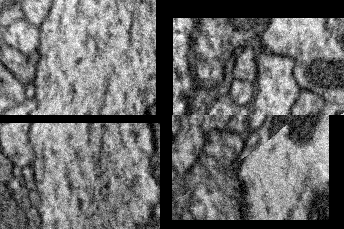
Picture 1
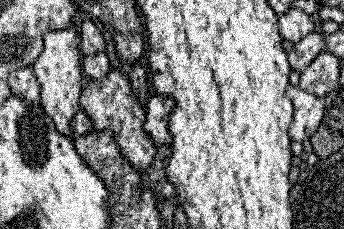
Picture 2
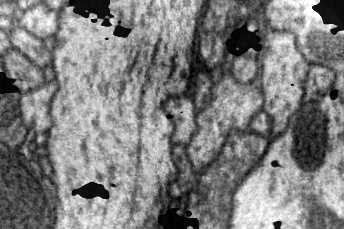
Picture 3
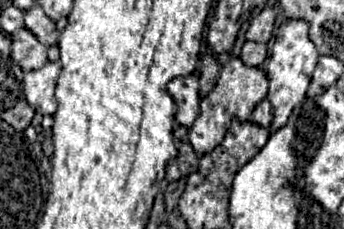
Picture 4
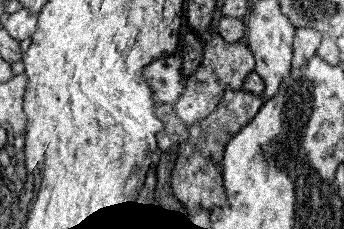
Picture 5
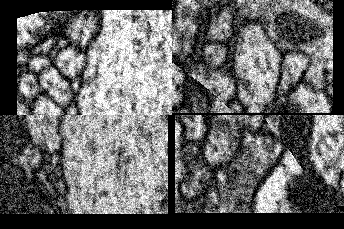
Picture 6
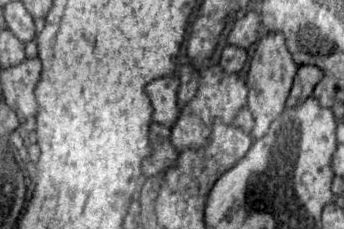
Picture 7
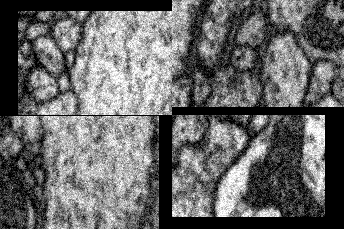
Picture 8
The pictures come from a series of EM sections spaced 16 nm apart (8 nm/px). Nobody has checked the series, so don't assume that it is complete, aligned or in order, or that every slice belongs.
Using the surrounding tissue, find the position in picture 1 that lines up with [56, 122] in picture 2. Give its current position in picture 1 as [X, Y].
[261, 120]

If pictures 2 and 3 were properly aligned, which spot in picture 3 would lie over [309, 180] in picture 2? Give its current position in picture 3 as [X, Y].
[30, 172]

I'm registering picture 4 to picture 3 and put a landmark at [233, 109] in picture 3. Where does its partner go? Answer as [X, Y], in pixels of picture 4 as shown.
[237, 93]

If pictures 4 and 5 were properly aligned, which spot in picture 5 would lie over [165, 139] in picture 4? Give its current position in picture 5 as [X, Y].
[150, 117]

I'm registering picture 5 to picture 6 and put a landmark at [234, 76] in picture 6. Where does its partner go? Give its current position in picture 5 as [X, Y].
[250, 50]

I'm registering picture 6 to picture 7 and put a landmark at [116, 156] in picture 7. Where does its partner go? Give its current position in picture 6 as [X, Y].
[146, 182]

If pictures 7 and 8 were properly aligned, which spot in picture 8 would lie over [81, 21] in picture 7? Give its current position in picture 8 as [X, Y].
[111, 48]

